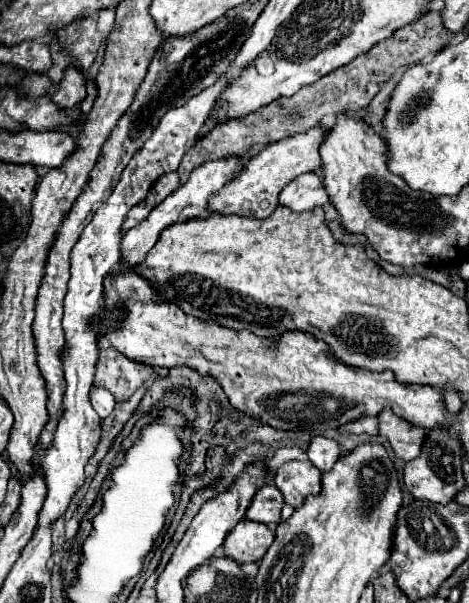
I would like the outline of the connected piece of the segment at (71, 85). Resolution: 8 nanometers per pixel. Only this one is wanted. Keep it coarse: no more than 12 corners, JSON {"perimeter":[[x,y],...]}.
{"perimeter":[[69,66],[51,102],[75,108],[87,96],[83,74]]}

